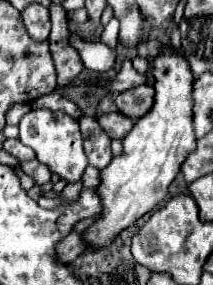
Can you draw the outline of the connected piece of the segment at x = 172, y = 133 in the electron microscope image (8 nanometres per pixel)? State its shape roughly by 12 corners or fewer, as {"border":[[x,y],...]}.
{"border":[[163,48],[155,104],[101,172],[107,246],[167,194],[195,150],[193,72]]}

